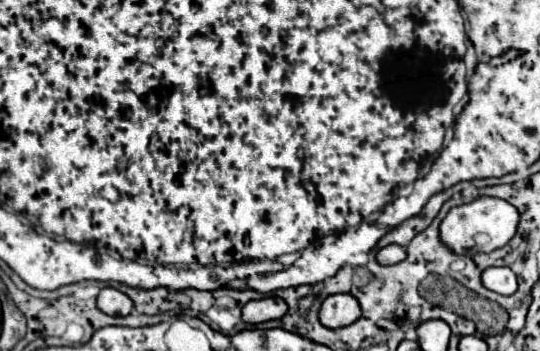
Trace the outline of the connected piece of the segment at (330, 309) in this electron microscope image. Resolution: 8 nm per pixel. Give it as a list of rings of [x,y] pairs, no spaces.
[[[329,295],[319,311],[319,321],[329,327],[345,327],[361,317],[361,307],[353,295]]]

